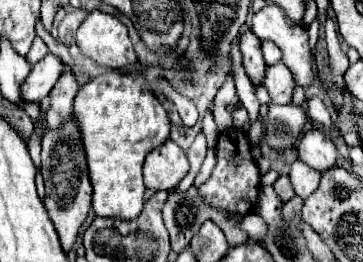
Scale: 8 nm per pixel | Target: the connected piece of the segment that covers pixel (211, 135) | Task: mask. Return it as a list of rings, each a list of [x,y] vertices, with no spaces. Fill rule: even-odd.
[[[207,109],[206,114],[203,119],[203,132],[206,136],[208,148],[214,148],[216,145],[217,138],[219,136],[219,131],[217,129],[214,116],[210,109]]]

